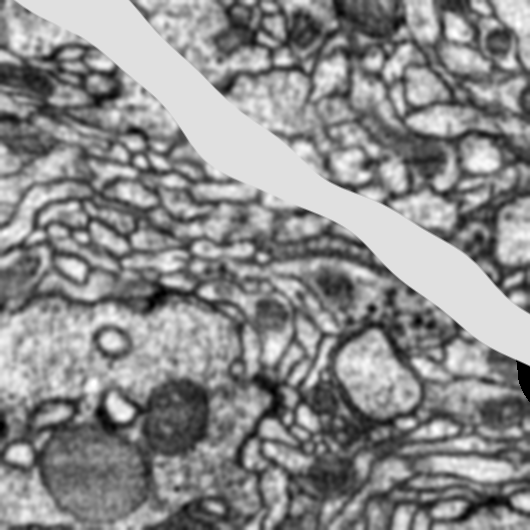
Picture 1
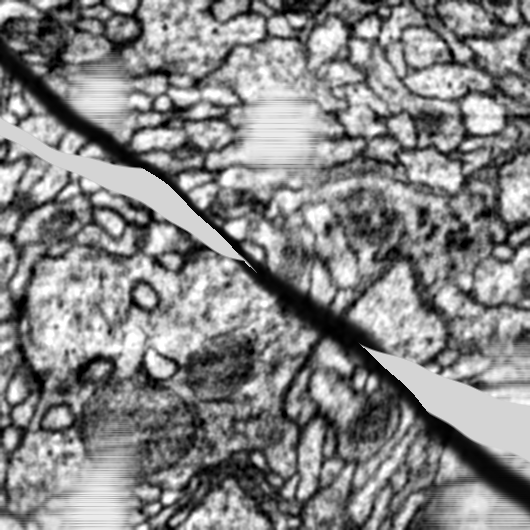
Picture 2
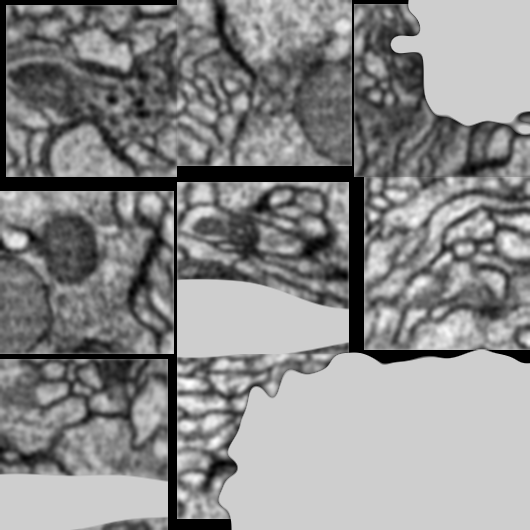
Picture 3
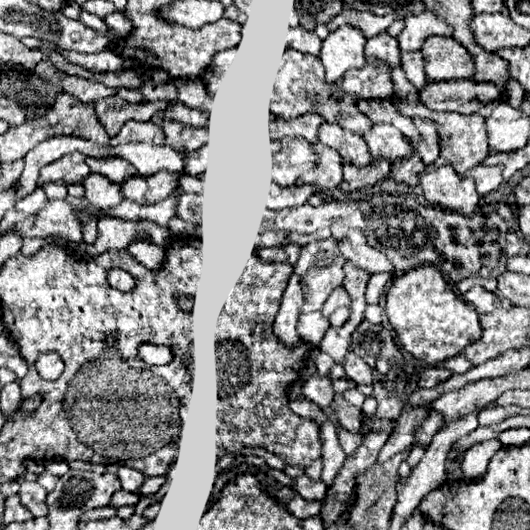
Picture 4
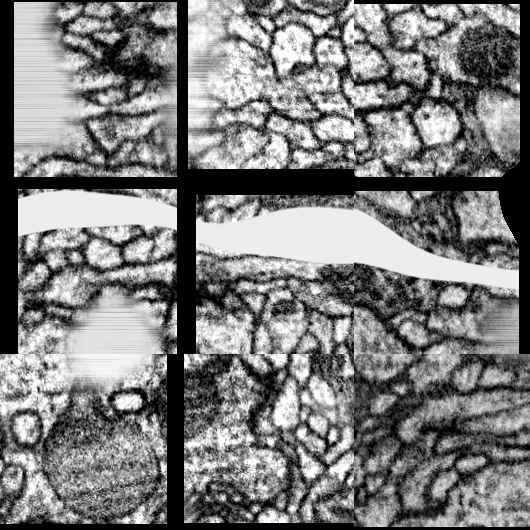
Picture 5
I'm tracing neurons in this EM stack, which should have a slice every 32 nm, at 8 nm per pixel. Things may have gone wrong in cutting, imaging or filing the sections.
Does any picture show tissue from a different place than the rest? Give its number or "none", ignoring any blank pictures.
none

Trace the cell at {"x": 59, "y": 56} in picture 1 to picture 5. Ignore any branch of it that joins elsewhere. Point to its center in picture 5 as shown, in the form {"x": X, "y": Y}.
{"x": 64, "y": 12}

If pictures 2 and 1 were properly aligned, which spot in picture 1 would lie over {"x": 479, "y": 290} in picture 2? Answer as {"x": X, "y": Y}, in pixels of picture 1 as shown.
{"x": 448, "y": 361}

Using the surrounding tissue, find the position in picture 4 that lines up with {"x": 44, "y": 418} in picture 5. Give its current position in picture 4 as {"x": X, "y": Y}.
{"x": 69, "y": 359}

